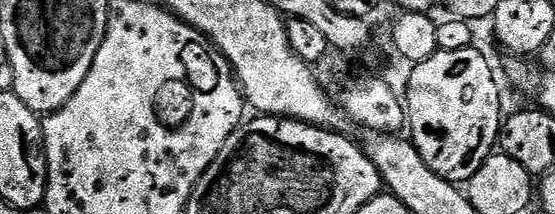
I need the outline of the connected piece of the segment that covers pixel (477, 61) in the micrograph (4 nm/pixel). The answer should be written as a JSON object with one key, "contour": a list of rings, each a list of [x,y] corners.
{"contour":[[[473,47],[462,51],[437,49],[430,59],[412,65],[406,92],[406,129],[412,146],[422,155],[422,163],[442,179],[453,183],[466,183],[486,163],[498,145],[502,112],[500,113],[500,89],[492,74],[492,65]]]}

